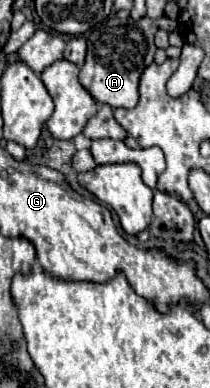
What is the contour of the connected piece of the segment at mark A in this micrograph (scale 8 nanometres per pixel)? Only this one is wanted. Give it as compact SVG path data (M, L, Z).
M114 16L88 34L88 54L86 64L80 70L80 84L92 94L98 104L108 104L114 110L134 108L138 104L138 78L140 72L154 60L154 34L158 28L174 32L178 28L178 22L166 16L156 20L144 16L138 22L132 18L120 20Z

